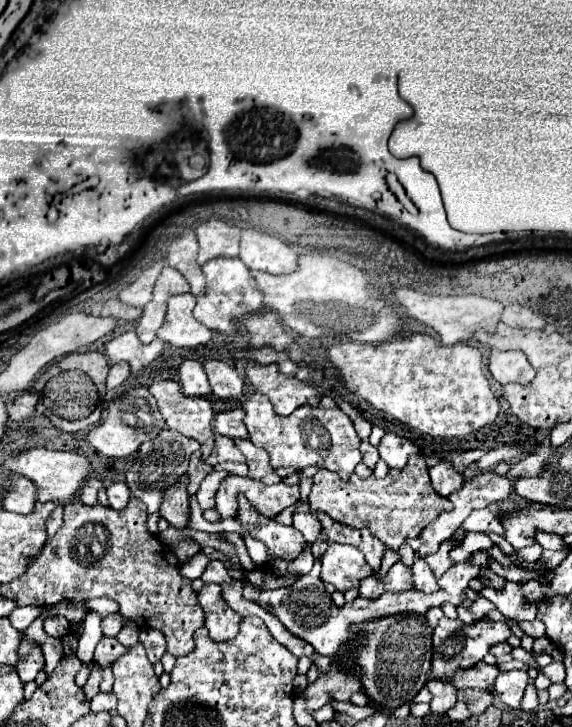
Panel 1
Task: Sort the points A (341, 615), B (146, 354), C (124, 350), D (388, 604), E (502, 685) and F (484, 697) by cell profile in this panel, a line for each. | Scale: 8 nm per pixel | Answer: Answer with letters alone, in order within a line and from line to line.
A D
B C
E
F

